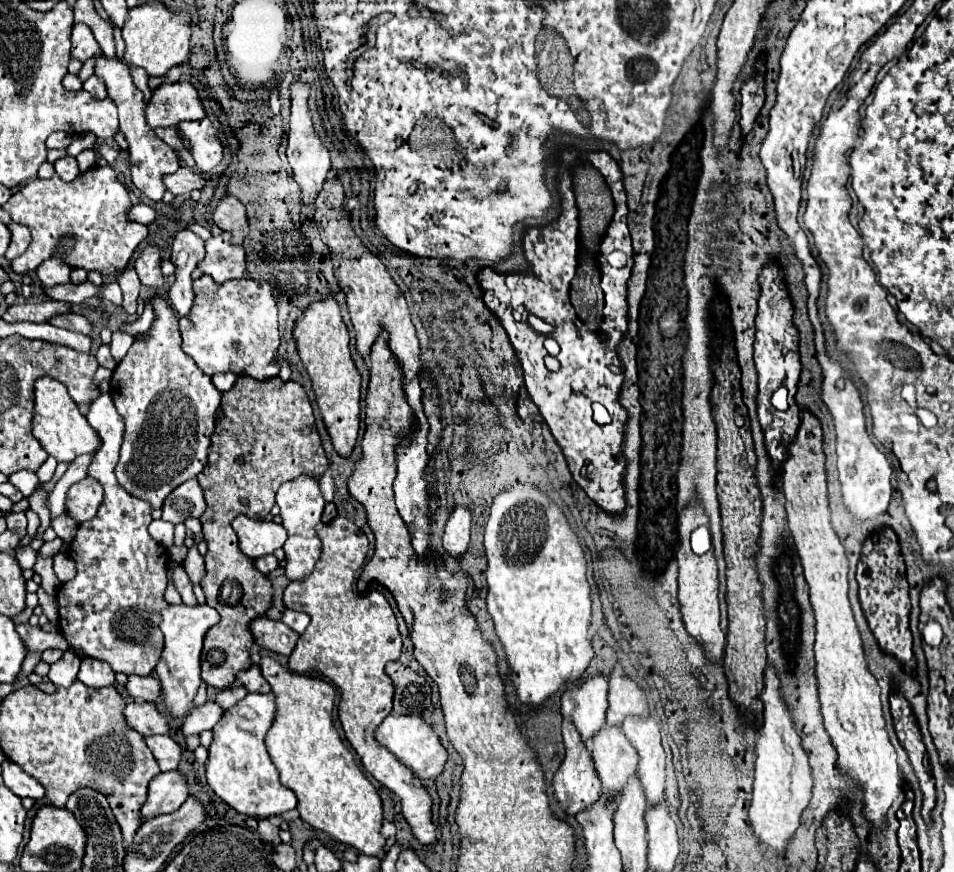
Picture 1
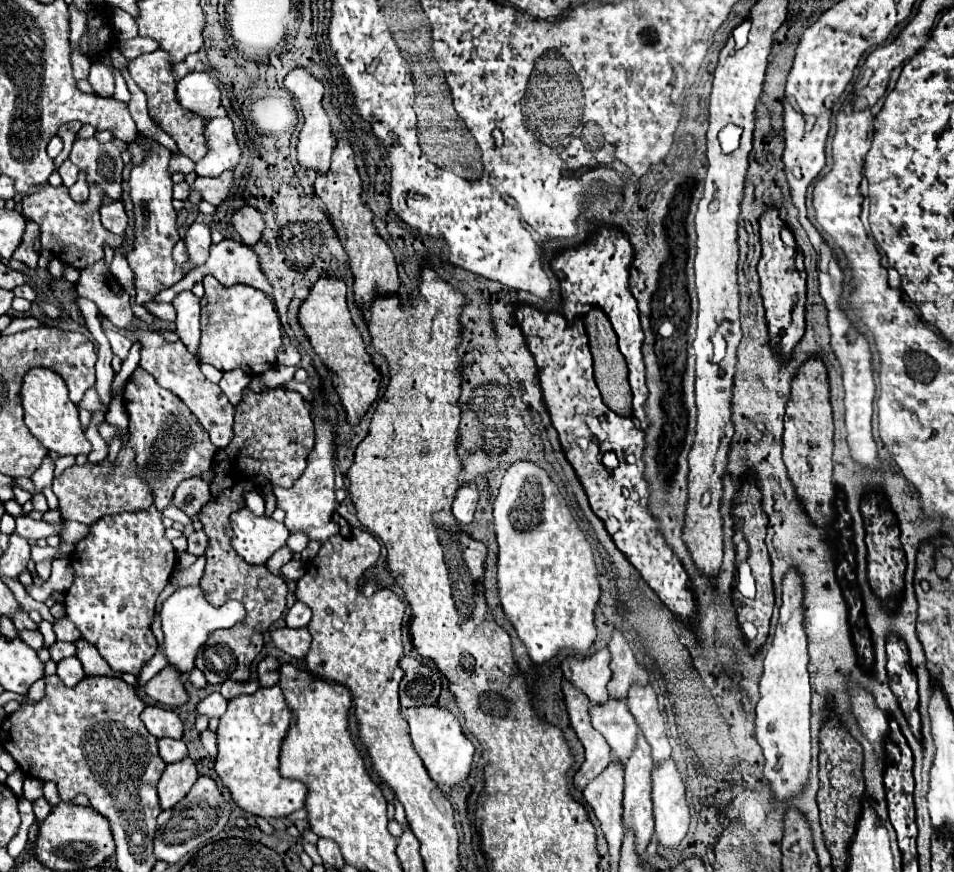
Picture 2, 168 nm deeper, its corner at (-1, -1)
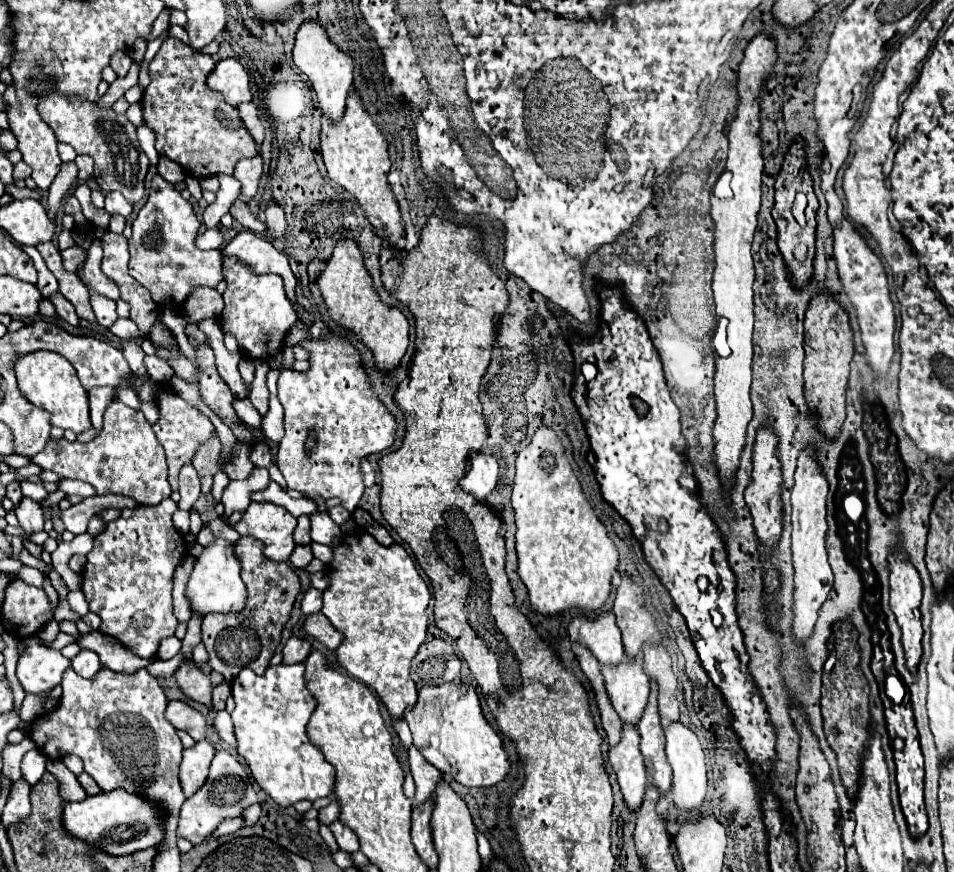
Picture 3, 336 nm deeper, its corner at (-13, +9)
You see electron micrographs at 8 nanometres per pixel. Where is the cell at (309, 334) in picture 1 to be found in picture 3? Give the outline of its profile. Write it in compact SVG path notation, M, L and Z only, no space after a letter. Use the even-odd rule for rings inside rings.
M343 239L337 243L331 259L327 261L325 271L317 279L317 285L331 319L337 321L341 329L351 331L365 347L373 351L377 369L381 371L397 369L409 343L407 317L399 309L393 309L381 303L377 293L373 291L373 281L363 265L361 251L353 241Z

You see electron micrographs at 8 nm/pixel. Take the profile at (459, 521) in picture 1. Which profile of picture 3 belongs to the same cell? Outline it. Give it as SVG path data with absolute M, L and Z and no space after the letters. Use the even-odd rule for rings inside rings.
M479 453L471 457L471 471L459 481L461 489L473 495L477 501L485 501L485 497L497 485L497 461L491 455Z

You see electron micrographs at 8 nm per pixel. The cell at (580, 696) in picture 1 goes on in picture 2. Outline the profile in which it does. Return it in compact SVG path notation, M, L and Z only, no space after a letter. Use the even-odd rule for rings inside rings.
M599 649L589 657L567 657L561 663L561 669L565 677L589 697L591 705L605 703L609 699L607 695L607 683L611 679L609 649Z

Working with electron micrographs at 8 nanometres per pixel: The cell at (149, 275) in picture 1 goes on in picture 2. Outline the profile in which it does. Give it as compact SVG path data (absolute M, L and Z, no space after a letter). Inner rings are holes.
M143 139L141 147L147 151L147 159L143 165L133 167L131 171L131 199L133 199L133 213L135 213L135 223L133 223L133 247L127 251L127 263L133 271L133 287L135 287L135 303L143 305L155 299L155 295L177 281L185 277L185 271L173 261L171 251L175 243L181 239L177 231L177 213L171 205L171 189L173 181L171 175L167 173L169 167L169 149L159 145L153 139Z

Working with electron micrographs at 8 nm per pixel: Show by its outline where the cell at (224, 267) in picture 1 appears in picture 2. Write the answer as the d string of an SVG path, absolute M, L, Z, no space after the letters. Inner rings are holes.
M223 239L217 245L211 245L211 253L209 259L203 265L193 267L187 277L179 283L179 287L183 291L193 289L195 283L199 283L205 275L213 275L221 285L249 285L255 289L265 291L267 295L271 295L273 287L267 281L265 273L261 271L257 253L233 239Z

